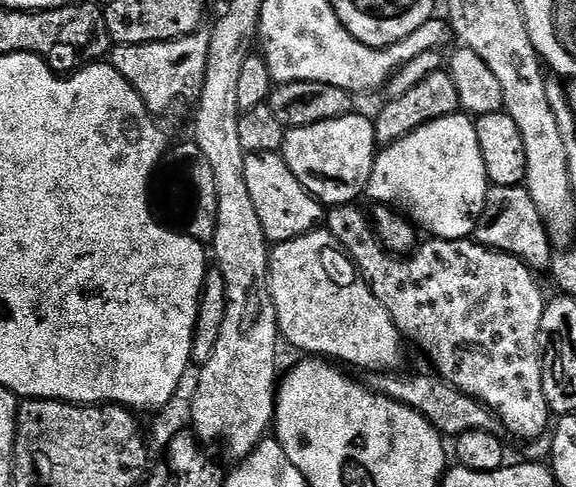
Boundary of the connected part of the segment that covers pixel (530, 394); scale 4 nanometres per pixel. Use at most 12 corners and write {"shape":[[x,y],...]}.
{"shape":[[366,210],[324,228],[436,376],[519,437],[550,428],[538,274]]}

